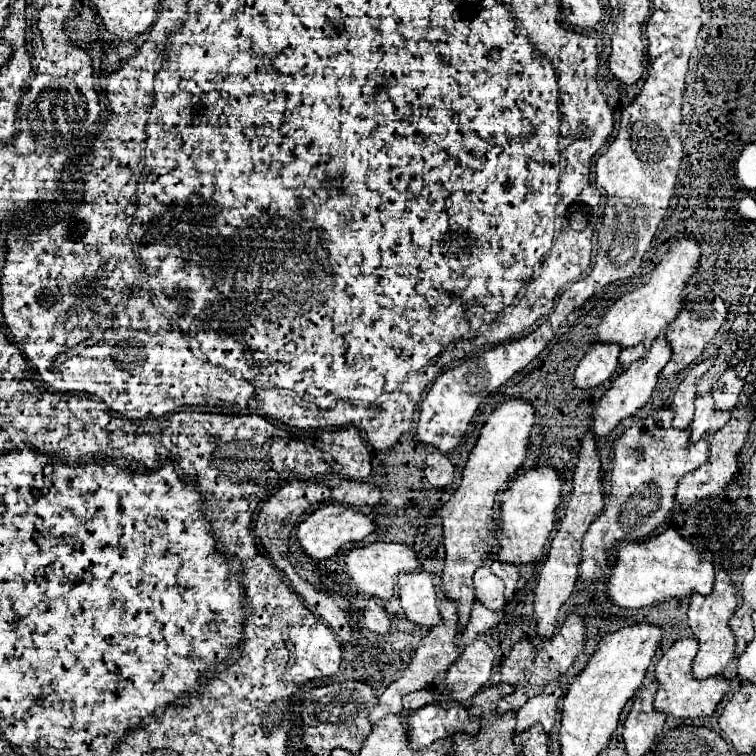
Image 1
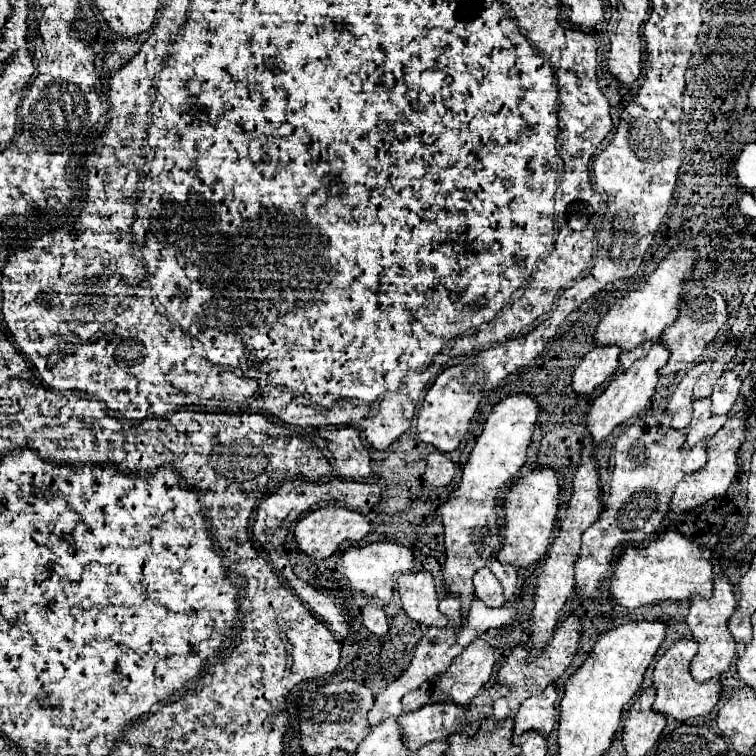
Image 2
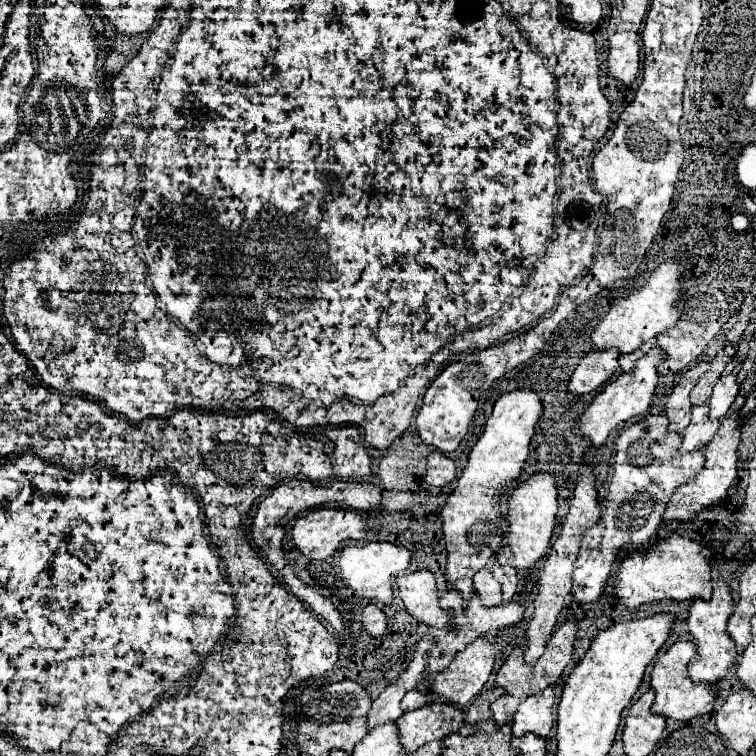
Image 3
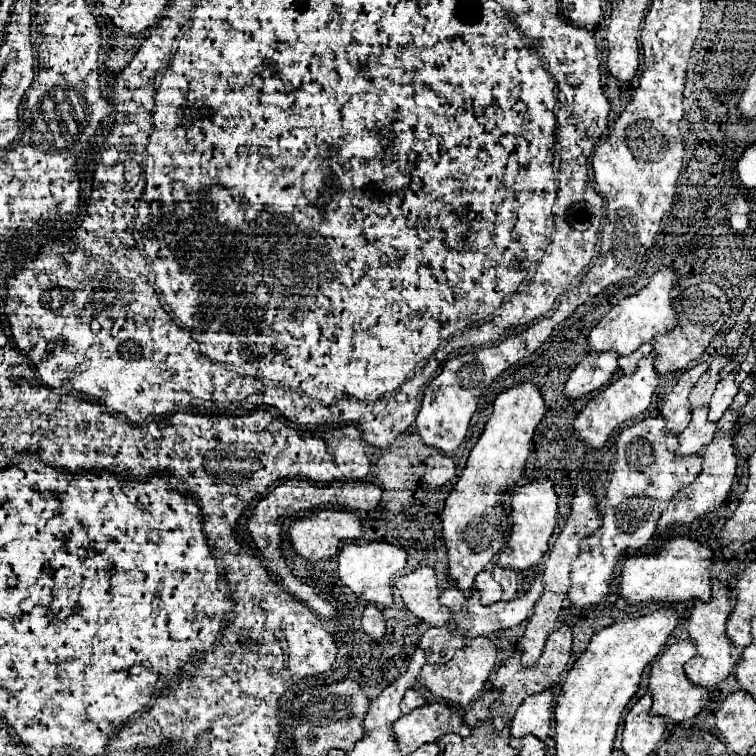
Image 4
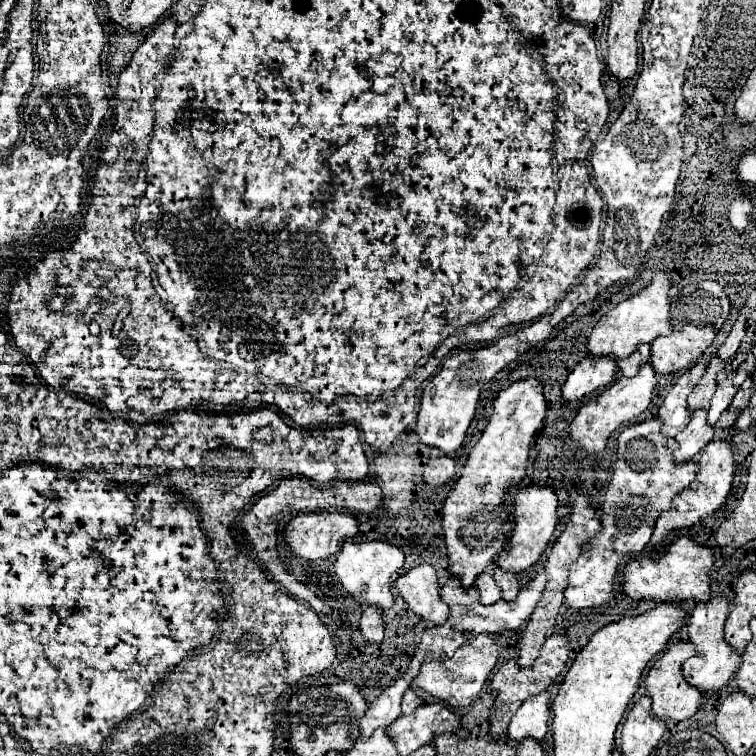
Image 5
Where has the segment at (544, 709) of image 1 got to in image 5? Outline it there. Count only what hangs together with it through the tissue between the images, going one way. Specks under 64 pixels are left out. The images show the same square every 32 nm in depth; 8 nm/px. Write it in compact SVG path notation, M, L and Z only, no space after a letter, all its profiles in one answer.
M540 692L528 698L518 708L518 712L508 724L508 738L512 740L534 738L542 742L548 732L548 720L550 720L550 696L548 692Z

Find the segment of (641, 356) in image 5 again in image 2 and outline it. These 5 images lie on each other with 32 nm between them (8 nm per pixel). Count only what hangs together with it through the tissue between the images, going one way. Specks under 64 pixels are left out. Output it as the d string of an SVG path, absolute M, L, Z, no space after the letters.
M638 346L638 348L630 350L630 352L622 352L622 354L620 354L620 366L626 370L626 368L630 368L638 358L642 358L644 354L646 354L646 350L644 350L642 346Z

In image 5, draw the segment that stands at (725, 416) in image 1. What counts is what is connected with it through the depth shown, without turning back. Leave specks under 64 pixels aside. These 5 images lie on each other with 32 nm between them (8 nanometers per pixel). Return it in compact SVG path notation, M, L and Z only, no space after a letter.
M696 410L692 414L690 424L676 436L676 442L680 444L674 452L676 464L684 464L696 458L696 454L712 440L714 430L706 424L706 410Z

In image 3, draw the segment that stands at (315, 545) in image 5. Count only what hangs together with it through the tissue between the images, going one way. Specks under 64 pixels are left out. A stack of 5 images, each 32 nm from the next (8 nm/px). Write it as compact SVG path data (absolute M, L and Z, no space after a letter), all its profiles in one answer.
M321 507L310 511L306 516L297 518L291 529L291 536L296 548L310 560L326 560L338 552L344 540L360 540L366 532L366 522L358 512L338 507Z

